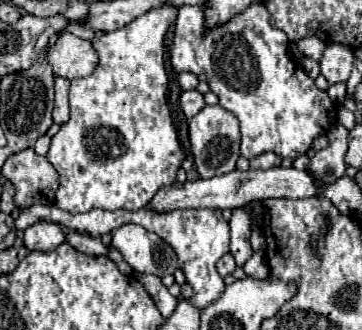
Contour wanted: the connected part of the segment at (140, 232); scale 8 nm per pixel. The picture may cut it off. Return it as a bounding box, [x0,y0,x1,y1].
[111,224,177,278]

